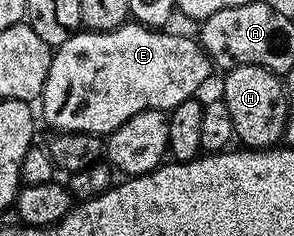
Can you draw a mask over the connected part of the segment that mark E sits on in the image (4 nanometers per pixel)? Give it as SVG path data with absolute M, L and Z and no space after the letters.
M127 21L121 26L111 31L80 31L72 35L61 47L54 50L51 69L48 70L47 81L44 83L42 91L41 105L43 105L43 115L46 121L59 133L64 134L85 134L96 135L98 137L108 136L123 125L125 121L130 120L136 113L145 111L164 111L166 113L178 107L185 100L194 98L197 92L209 79L211 73L215 71L215 66L211 62L208 54L203 50L198 40L193 40L183 35L175 35L172 31L163 29L148 28L136 21Z

